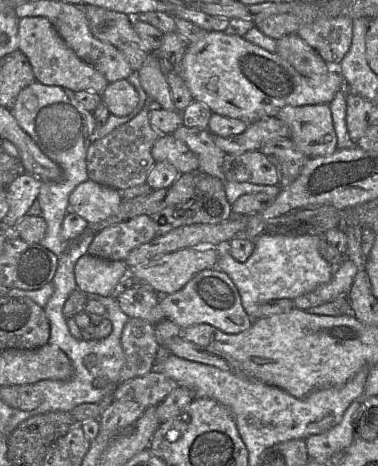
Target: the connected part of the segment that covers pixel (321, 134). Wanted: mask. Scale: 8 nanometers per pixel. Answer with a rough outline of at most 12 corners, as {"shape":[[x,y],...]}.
{"shape":[[329,104],[285,106],[276,116],[306,157],[338,149]]}

